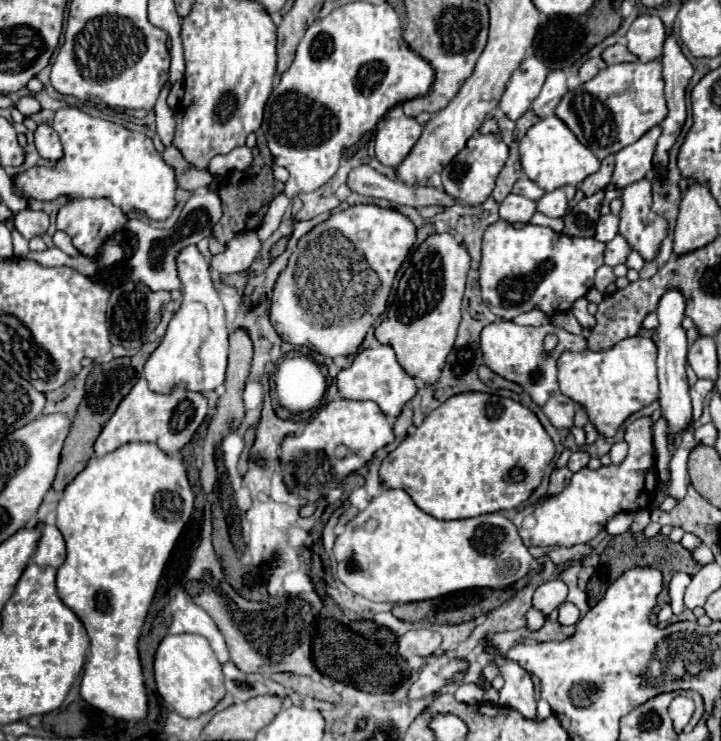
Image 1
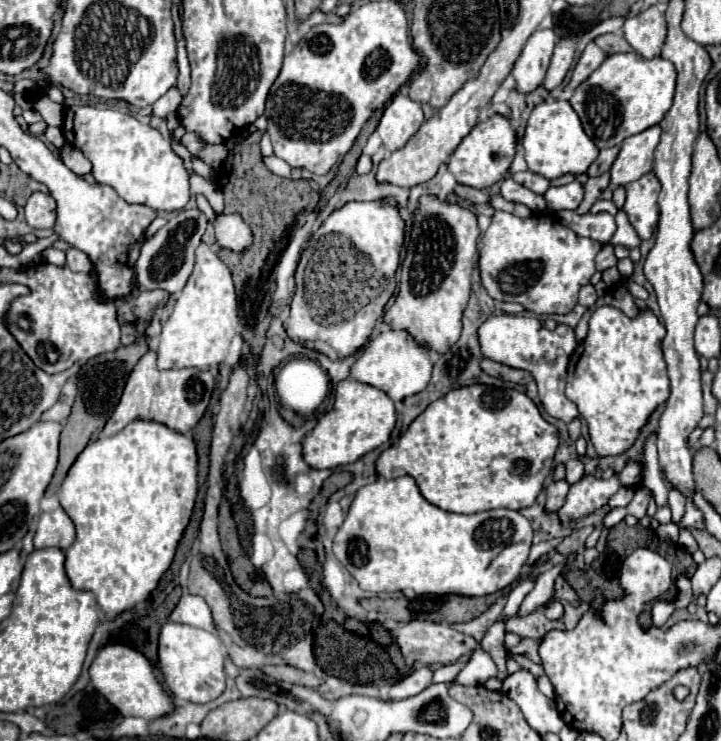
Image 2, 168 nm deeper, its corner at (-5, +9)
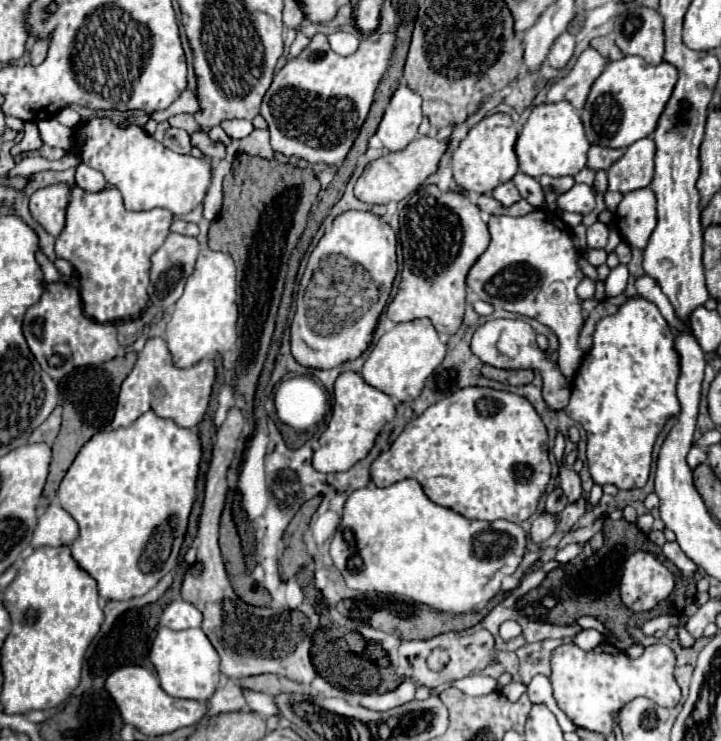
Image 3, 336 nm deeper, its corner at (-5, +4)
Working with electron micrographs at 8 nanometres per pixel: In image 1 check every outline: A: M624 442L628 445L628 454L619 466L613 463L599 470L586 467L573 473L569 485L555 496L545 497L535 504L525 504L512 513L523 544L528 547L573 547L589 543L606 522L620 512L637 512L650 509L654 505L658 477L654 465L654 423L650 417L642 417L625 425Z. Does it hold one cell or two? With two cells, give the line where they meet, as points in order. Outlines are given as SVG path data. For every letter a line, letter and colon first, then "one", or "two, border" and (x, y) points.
A: one

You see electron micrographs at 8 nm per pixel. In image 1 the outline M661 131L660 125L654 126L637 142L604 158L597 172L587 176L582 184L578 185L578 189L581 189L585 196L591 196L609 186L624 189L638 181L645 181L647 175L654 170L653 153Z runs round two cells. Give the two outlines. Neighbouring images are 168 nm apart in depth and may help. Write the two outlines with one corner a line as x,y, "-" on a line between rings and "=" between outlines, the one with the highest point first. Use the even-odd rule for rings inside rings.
660,125
654,126
637,142
625,146
614,155
616,162
610,186
624,189
646,180
647,175
654,170
653,153
661,131
=
614,155
604,158
604,160
601,161
601,165
597,172
587,176
582,184
578,185
578,189
581,189
585,196
591,196
595,194
595,192
599,192
600,190
609,187
614,172
615,162
616,158

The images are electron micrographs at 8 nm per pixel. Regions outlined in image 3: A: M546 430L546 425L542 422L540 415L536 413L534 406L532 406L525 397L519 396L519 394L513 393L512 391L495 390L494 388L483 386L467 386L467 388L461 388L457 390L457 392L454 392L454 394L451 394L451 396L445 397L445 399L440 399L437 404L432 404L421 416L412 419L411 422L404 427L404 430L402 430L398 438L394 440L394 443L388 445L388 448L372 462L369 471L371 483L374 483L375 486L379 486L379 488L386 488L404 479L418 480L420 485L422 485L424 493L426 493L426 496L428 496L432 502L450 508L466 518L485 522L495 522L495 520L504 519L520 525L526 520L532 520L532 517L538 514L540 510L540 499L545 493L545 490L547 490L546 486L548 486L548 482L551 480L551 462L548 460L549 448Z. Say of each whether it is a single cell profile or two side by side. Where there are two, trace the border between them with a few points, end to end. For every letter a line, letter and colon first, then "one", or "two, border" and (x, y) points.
A: one

